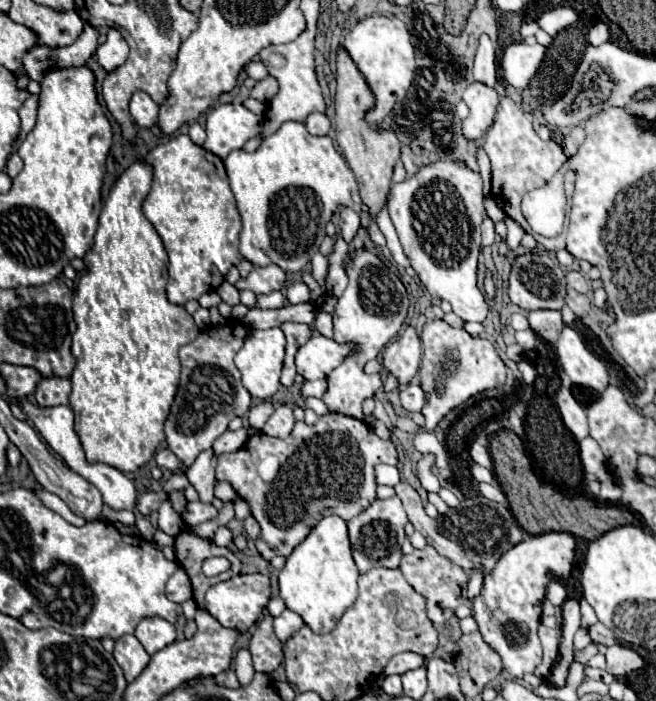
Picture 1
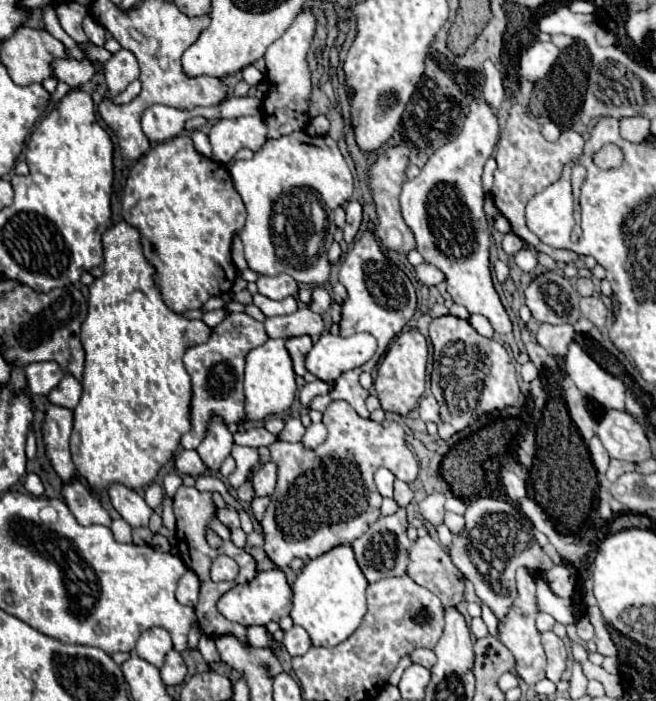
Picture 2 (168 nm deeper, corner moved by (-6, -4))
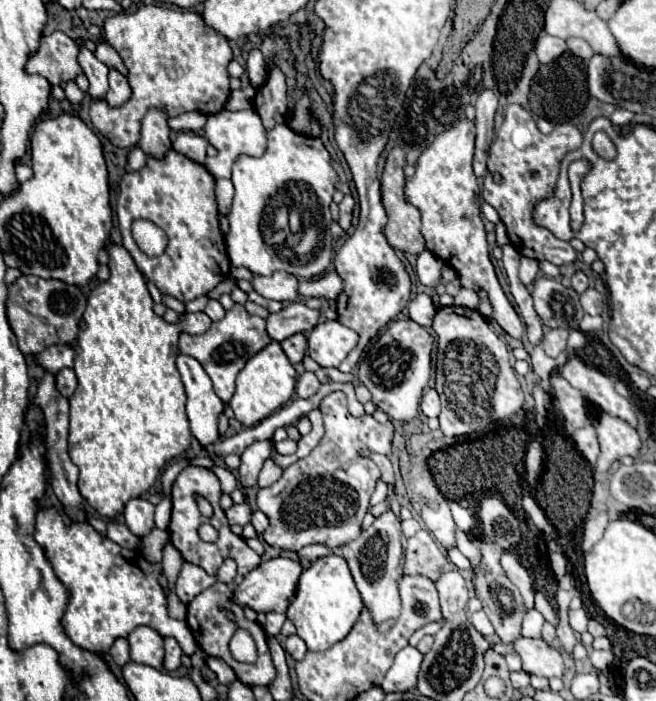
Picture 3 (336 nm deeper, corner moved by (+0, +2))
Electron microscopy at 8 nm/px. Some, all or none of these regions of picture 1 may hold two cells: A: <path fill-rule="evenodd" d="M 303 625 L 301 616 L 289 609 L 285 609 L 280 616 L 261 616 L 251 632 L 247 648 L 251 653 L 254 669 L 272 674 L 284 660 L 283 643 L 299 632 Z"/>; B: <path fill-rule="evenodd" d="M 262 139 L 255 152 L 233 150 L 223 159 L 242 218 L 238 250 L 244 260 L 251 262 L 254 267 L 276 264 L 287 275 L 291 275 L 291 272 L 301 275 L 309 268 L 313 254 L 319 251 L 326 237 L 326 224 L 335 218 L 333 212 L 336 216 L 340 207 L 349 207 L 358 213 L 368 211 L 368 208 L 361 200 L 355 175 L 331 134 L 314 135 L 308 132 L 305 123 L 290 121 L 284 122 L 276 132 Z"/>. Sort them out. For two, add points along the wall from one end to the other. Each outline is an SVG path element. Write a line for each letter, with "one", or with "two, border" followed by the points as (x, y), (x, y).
A: two, border (274, 617), (274, 635), (282, 644)
B: one

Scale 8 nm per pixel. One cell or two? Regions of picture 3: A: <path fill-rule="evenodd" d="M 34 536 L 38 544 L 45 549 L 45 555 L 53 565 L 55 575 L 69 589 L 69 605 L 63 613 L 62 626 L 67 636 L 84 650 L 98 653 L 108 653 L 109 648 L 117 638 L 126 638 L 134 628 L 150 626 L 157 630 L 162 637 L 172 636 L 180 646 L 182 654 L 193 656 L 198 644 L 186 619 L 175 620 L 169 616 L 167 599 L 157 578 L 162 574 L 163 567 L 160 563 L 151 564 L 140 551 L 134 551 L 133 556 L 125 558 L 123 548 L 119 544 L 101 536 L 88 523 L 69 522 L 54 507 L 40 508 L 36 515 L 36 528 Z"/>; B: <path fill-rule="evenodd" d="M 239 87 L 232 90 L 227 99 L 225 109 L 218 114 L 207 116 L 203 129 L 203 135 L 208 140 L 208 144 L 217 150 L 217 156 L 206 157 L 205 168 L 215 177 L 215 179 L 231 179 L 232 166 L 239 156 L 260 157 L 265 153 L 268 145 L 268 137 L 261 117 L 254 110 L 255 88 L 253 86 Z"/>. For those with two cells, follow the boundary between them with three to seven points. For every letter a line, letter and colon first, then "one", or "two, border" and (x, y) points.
A: one
B: two, border (225, 109), (239, 109), (253, 109)

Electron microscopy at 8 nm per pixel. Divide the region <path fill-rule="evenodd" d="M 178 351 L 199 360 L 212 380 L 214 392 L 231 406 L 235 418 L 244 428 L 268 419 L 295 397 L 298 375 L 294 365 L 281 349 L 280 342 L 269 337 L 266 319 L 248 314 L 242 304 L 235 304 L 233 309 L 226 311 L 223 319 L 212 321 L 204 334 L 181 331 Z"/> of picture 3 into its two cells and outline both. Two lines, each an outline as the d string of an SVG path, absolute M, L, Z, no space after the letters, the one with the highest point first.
M235 304L233 309L226 311L223 319L212 321L209 330L204 334L181 331L178 351L199 360L212 380L214 392L224 403L229 403L236 390L237 375L243 370L247 360L271 344L271 341L266 329L266 319L248 314L244 305Z
M271 341L263 350L247 360L247 364L236 379L236 390L233 393L228 406L235 412L235 418L245 426L250 428L261 423L276 410L280 410L285 403L295 397L295 386L298 375L294 365L281 349L280 342Z

